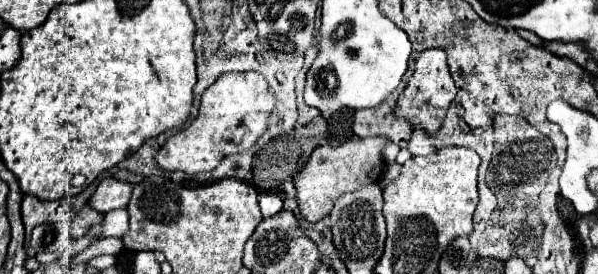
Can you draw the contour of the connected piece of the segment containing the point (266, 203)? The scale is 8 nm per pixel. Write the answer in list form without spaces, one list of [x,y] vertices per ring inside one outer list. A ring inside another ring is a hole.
[[[262,193],[260,195],[260,209],[264,217],[272,217],[274,213],[282,211],[282,199],[276,193]]]

